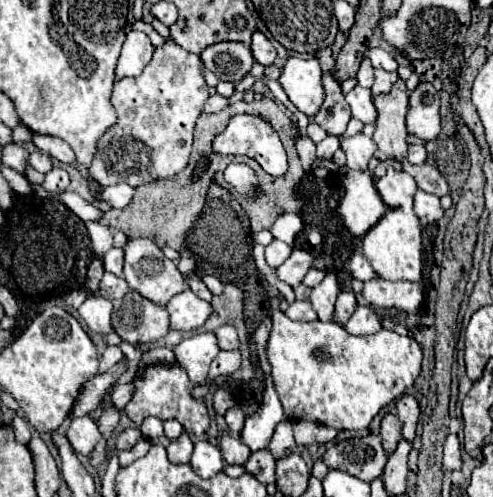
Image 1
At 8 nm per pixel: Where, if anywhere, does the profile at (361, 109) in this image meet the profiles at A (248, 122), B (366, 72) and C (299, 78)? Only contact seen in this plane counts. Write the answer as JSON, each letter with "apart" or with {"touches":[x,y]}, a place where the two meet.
{"A":"apart","B":{"touches":[364,87]},"C":"apart"}

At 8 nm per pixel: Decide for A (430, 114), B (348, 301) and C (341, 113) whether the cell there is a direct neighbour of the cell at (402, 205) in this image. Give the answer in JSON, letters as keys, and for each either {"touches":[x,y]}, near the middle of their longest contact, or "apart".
{"A":"apart","B":"apart","C":"apart"}

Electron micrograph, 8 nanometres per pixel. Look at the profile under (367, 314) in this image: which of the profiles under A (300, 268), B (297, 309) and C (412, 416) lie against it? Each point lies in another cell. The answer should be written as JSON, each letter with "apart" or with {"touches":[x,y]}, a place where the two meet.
{"A":"apart","B":"apart","C":"apart"}

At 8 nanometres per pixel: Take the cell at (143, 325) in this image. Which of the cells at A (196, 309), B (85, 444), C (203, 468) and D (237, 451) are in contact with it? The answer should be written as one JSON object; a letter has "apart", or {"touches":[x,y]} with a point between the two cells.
{"A":{"touches":[168,315]},"B":"apart","C":"apart","D":"apart"}

